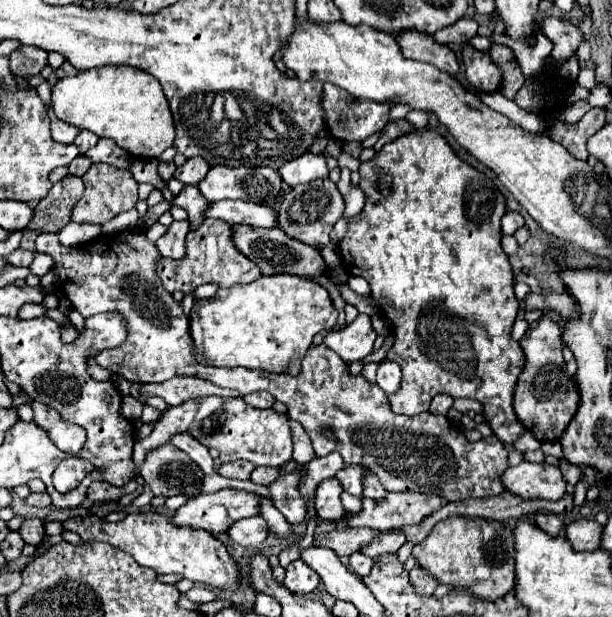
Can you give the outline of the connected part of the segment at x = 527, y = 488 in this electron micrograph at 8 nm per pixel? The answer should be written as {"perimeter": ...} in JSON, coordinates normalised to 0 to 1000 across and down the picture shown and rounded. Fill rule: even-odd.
{"perimeter":[[[855,747],[845,757],[832,757],[822,767],[822,786],[851,809],[910,812],[923,802],[923,776],[913,757],[894,750]]]}

